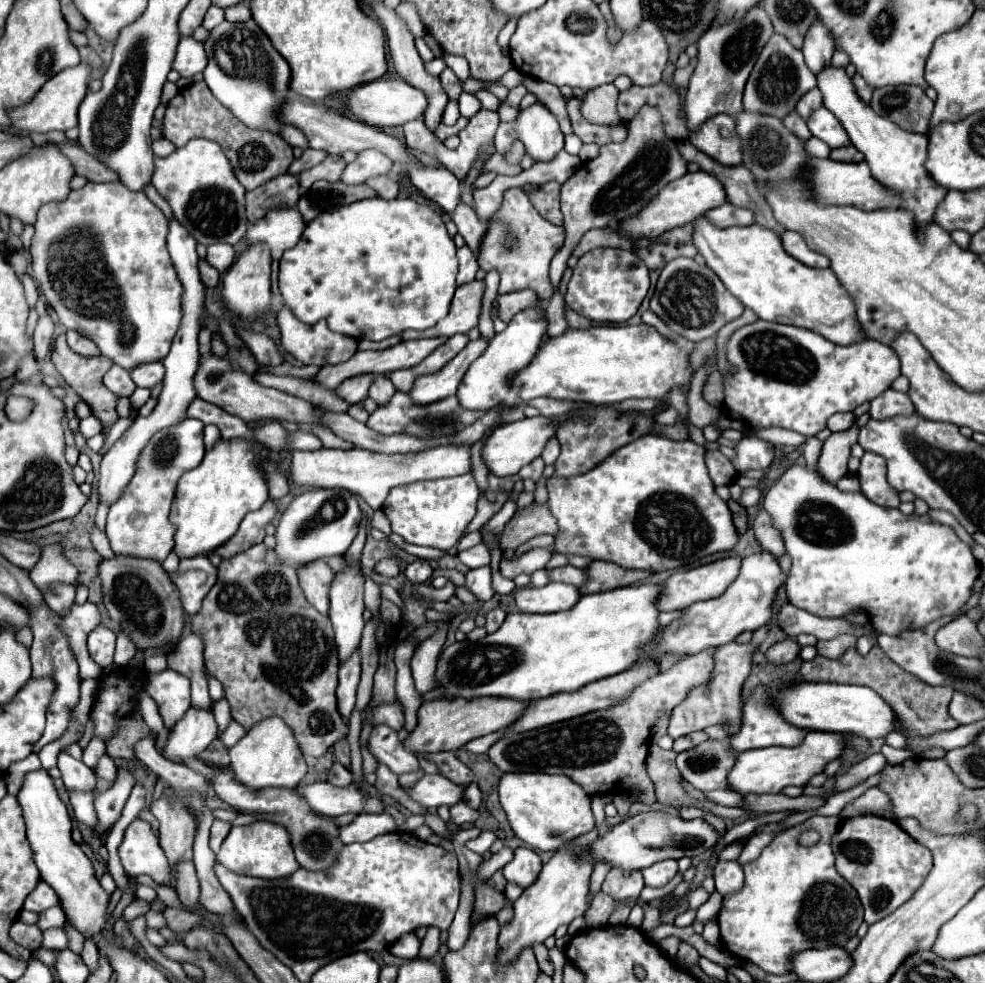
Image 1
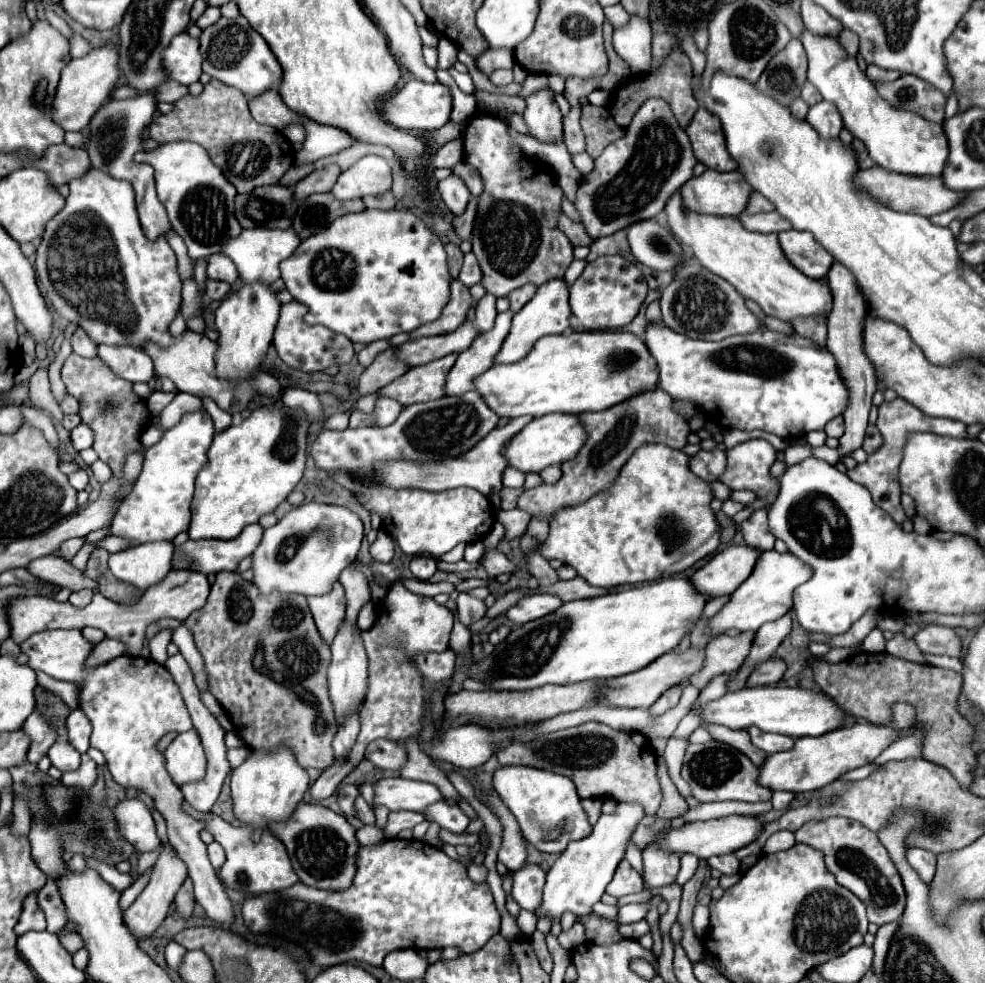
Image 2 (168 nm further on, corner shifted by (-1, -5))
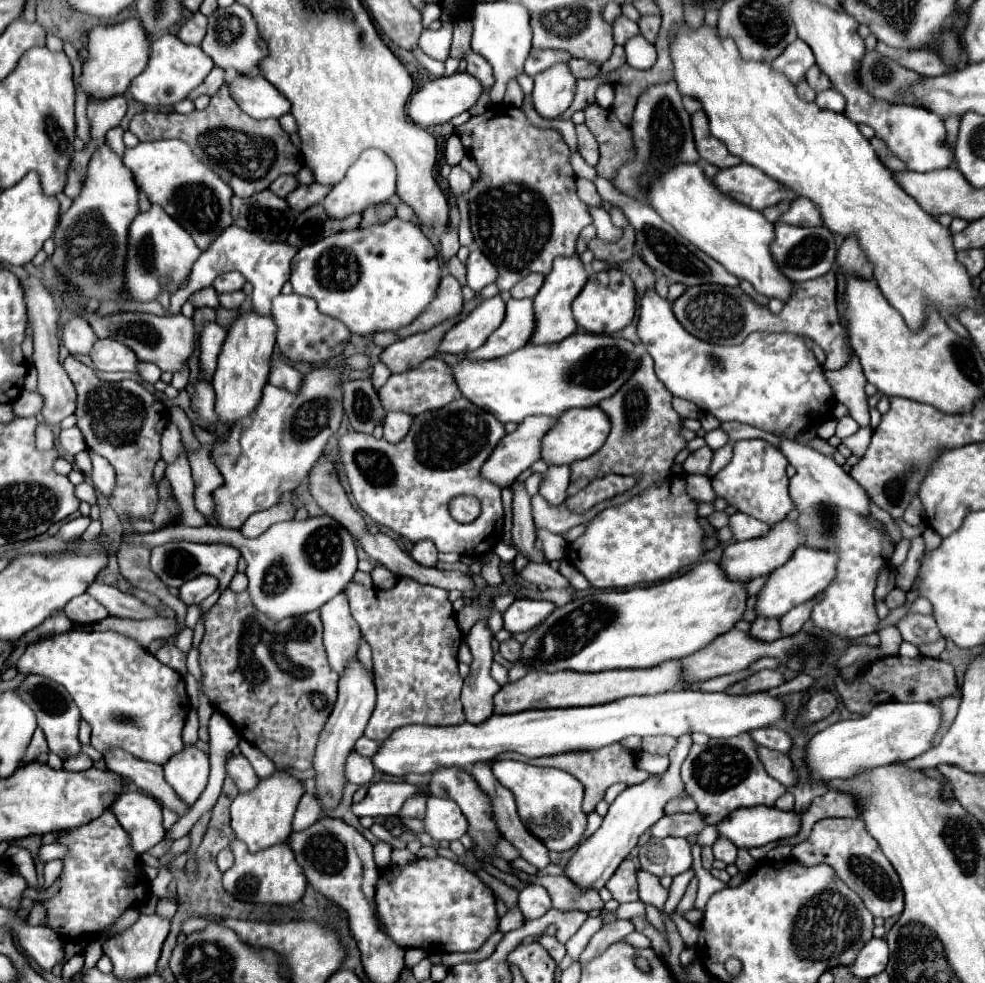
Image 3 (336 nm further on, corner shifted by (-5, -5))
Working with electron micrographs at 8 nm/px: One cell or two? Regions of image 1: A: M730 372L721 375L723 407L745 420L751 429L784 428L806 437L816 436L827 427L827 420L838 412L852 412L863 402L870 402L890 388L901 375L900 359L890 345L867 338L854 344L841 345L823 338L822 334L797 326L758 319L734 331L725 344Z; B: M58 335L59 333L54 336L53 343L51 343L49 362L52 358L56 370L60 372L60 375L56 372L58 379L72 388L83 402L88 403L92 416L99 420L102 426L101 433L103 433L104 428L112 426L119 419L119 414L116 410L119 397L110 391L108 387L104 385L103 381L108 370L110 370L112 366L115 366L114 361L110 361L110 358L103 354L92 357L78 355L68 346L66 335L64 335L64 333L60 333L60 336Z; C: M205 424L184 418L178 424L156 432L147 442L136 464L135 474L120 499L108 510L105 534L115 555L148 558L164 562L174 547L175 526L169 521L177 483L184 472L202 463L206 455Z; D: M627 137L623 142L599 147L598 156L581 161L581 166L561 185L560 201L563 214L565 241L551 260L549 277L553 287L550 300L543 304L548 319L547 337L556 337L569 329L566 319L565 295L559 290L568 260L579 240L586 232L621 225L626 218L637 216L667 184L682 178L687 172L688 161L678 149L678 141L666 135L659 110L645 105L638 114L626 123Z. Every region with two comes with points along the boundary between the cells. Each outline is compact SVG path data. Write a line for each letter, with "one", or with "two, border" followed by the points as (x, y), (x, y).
A: one
B: one
C: one
D: one

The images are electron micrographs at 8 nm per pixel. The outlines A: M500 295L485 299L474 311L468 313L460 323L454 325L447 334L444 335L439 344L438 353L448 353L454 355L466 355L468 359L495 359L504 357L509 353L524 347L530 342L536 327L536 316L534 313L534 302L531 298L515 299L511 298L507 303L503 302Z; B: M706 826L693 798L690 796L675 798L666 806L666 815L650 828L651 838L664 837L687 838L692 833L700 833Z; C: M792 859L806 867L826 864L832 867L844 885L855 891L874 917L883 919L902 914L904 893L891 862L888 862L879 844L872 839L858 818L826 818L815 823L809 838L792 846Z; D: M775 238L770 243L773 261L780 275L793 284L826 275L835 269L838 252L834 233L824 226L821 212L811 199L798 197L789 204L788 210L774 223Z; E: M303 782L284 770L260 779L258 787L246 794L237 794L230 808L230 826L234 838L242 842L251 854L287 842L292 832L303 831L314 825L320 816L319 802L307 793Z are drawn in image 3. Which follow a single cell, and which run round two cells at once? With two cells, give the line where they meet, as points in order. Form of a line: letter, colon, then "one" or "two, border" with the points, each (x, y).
A: two, border (506, 303), (502, 322), (482, 345), (465, 354)
B: two, border (696, 810), (681, 812), (666, 814)
C: one
D: two, border (778, 222), (788, 222), (799, 226), (823, 226)
E: two, border (306, 792), (296, 804), (291, 821), (292, 831)

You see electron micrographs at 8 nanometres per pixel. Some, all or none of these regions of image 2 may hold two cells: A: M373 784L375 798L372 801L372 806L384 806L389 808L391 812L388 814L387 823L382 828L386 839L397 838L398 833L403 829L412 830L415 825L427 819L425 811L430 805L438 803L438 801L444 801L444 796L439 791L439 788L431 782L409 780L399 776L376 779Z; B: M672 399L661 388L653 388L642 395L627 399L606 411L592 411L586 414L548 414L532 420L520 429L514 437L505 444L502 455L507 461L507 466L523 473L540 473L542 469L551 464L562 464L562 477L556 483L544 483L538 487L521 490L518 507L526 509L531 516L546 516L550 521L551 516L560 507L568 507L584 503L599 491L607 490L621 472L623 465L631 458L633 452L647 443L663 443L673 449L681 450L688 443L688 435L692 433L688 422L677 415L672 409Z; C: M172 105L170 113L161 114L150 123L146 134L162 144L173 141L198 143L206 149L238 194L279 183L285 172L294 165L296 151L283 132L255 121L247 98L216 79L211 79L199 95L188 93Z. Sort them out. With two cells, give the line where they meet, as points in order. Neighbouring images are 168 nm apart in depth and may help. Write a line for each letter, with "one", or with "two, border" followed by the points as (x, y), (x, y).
A: two, border (391, 812), (403, 808), (424, 814)
B: two, border (578, 416), (578, 421), (585, 432), (585, 438), (574, 457), (569, 458), (562, 464)
C: one

